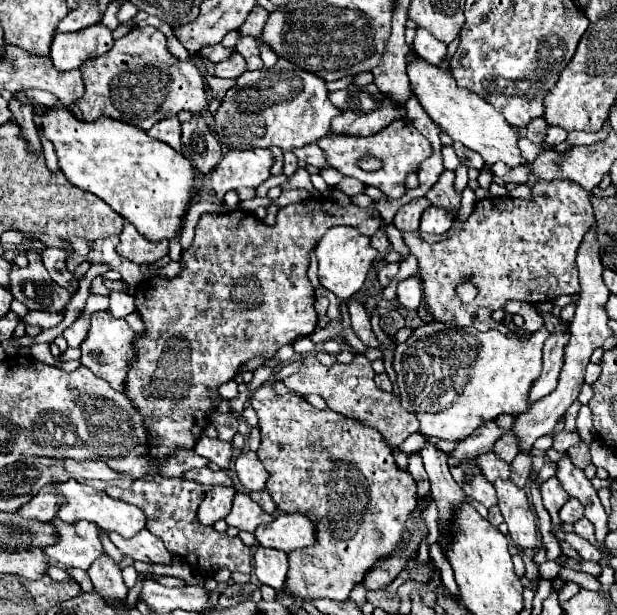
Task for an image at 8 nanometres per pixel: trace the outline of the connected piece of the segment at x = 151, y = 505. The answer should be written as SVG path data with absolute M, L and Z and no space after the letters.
M147 475L137 479L131 489L109 487L107 493L115 499L131 503L139 507L147 517L147 529L163 539L165 547L171 555L179 555L187 561L191 573L195 577L207 579L221 569L229 569L231 573L251 573L251 549L241 541L241 537L229 537L227 533L219 533L213 527L201 525L197 519L197 507L203 501L203 487L195 481L185 481L177 477L163 475Z

